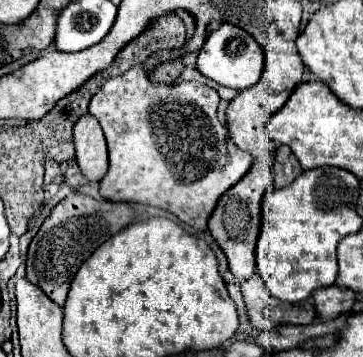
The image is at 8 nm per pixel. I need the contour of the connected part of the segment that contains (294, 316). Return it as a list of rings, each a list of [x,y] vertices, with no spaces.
[[[259,272],[241,282],[241,292],[247,304],[249,320],[259,332],[279,324],[311,324],[315,318],[313,306],[307,306],[305,302],[291,304],[275,298],[269,288],[265,288],[265,280],[261,280]]]

